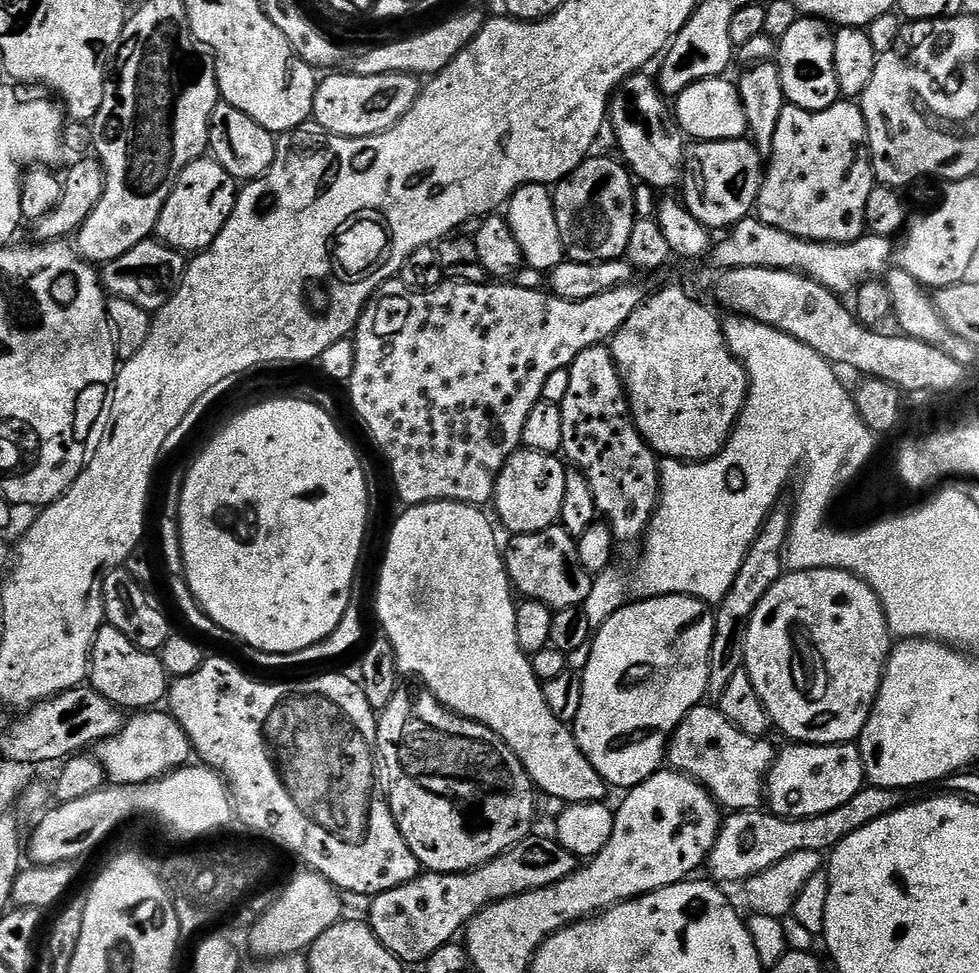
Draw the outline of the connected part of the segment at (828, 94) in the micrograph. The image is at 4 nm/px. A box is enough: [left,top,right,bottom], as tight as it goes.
[778,18,841,112]

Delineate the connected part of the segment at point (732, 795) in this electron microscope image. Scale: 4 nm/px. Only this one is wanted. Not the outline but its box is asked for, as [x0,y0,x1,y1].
[666,702,778,813]

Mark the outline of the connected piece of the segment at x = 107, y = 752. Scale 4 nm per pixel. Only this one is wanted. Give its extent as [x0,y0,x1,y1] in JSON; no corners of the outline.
[95,710,193,785]

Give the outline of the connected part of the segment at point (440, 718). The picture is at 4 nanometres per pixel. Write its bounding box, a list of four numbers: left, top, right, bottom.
[374,690,538,872]

